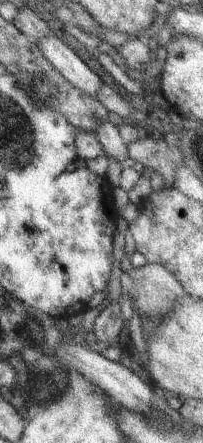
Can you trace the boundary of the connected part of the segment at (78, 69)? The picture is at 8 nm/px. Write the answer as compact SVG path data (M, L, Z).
M47 35L40 38L35 44L49 64L66 81L69 81L82 93L87 93L95 98L95 93L103 83L99 76L93 73L65 43L55 35Z

